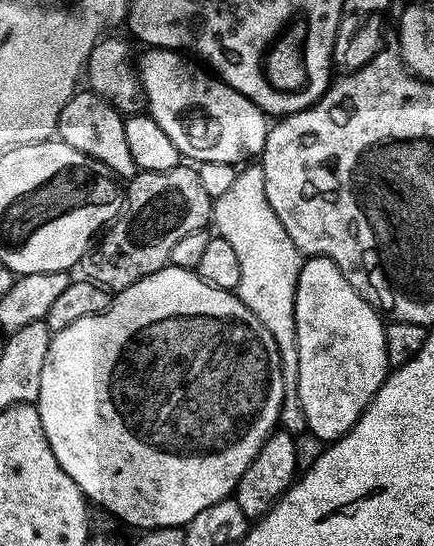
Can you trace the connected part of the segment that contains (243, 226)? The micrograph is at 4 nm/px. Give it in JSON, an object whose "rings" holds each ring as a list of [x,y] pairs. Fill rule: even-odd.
{"rings":[[[247,163],[239,169],[237,179],[233,179],[225,195],[214,198],[213,229],[235,248],[241,266],[241,283],[237,295],[277,343],[281,355],[281,375],[283,376],[283,398],[279,412],[282,432],[296,435],[306,430],[305,411],[301,411],[301,399],[297,395],[297,331],[295,330],[295,296],[297,295],[297,275],[301,271],[304,258],[299,249],[289,239],[289,231],[281,227],[277,211],[269,207],[265,196],[265,175],[262,164]]]}

